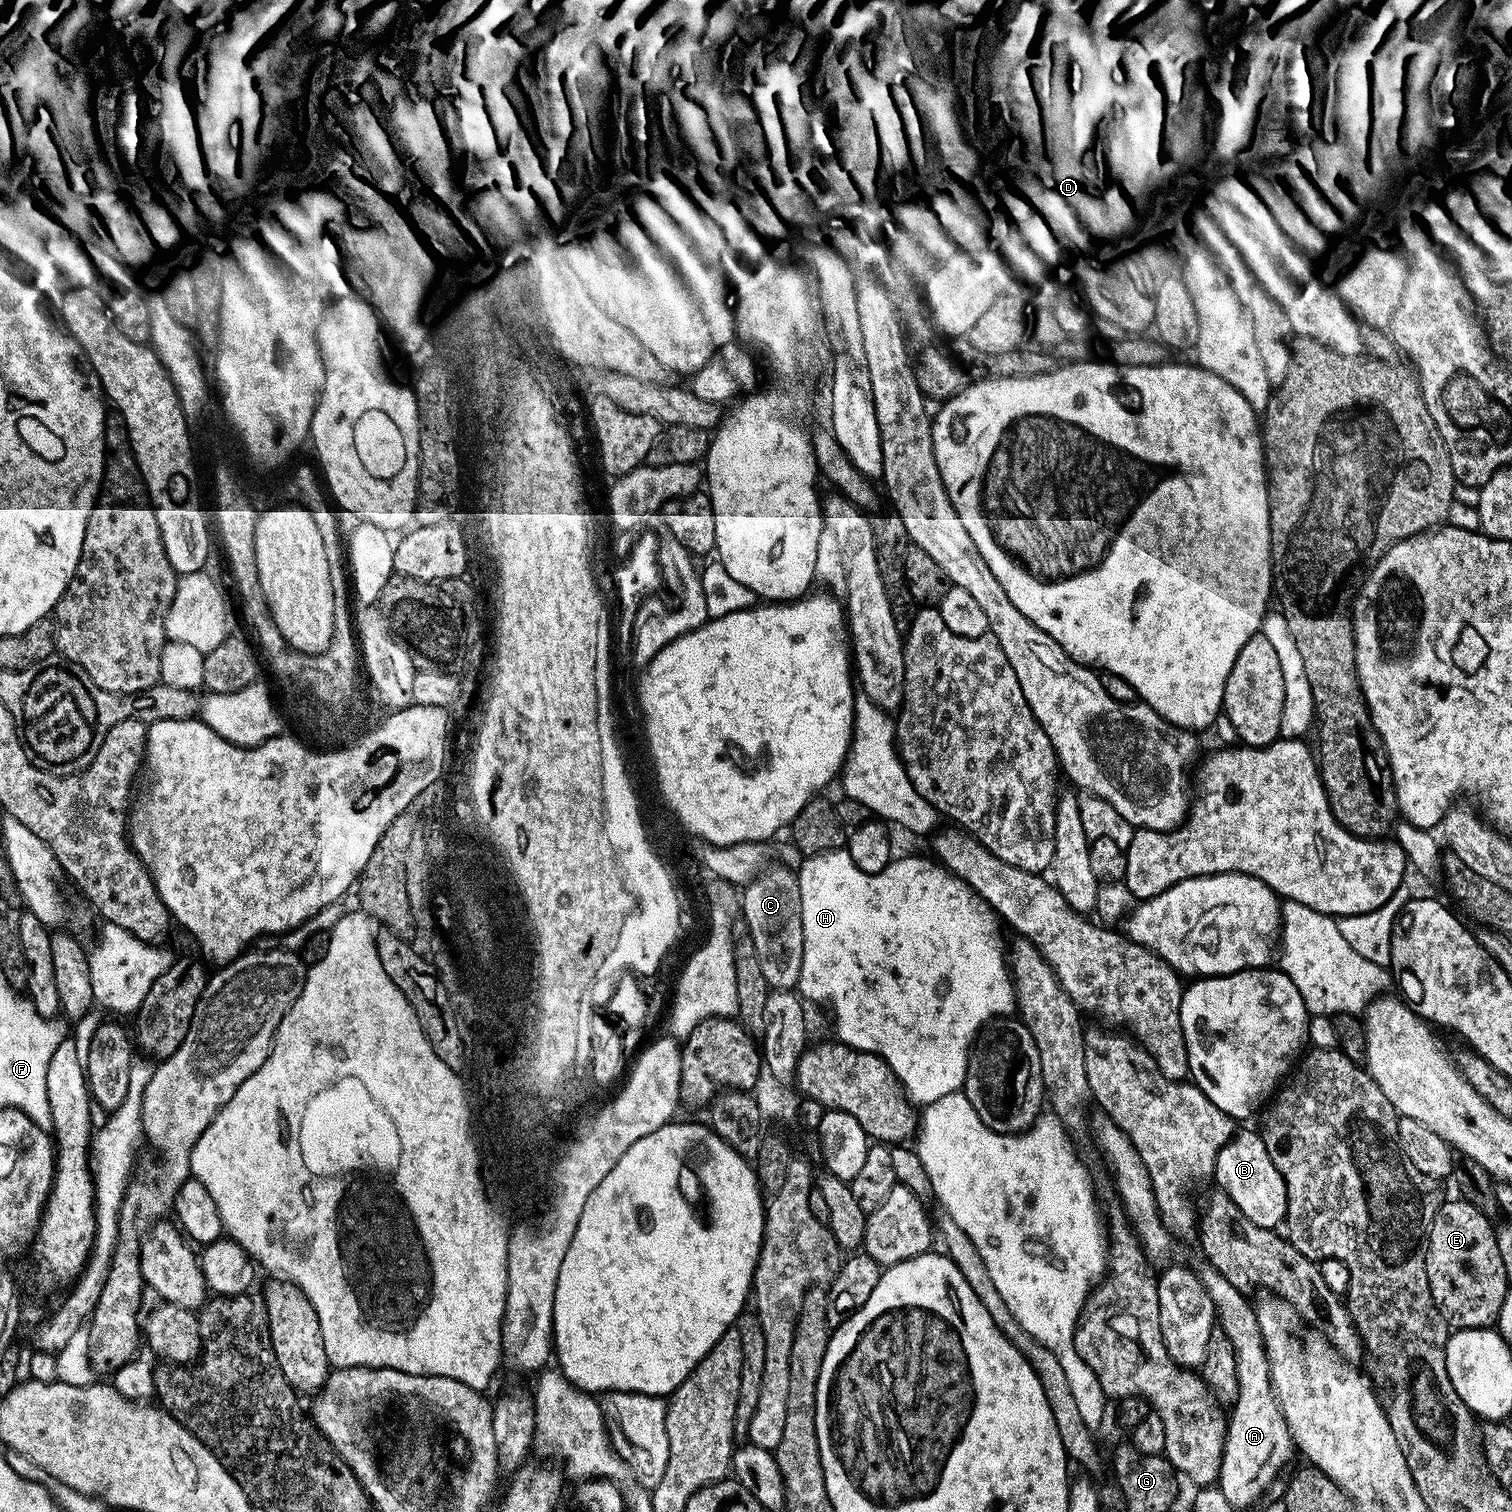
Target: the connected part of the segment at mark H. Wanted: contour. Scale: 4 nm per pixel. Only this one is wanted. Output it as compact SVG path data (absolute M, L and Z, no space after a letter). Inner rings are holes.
M837 850L809 855L798 868L802 894L802 974L798 985L799 995L808 1002L813 1000L816 1004L832 1004L832 1020L840 1035L837 1036L839 1043L881 1056L904 1085L908 1099L916 1106L938 1102L938 1098L946 1098L946 1094L961 1091L976 1037L993 1018L1008 1018L1017 1011L1016 985L1012 970L1008 967L1006 940L1004 944L1000 937L1001 925L997 917L963 880L956 879L939 863L929 860L923 860L920 856L904 856L901 860L900 857L893 859L880 872L864 872L857 857L852 857L848 850Z

